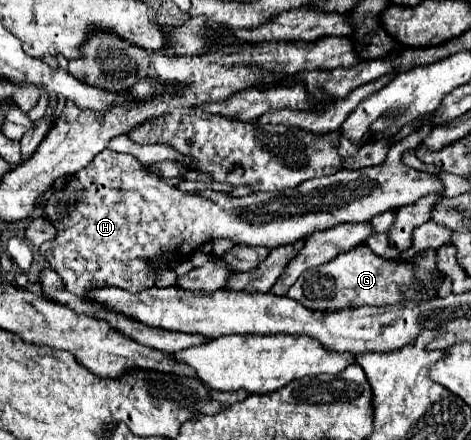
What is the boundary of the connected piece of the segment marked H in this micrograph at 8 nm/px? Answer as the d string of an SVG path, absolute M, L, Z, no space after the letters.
M424 125L422 131L416 131L398 141L382 165L356 171L340 169L334 175L304 181L300 187L294 187L292 191L260 191L248 197L234 197L212 189L206 189L206 193L186 193L180 191L176 185L168 185L162 175L148 171L148 167L140 163L134 155L104 149L100 151L100 155L92 159L92 163L88 163L88 167L76 171L72 179L66 179L62 187L56 189L52 197L44 203L44 217L54 225L56 237L40 245L38 253L60 275L64 287L78 297L88 297L92 291L108 285L136 293L154 287L156 271L160 267L176 267L178 263L188 261L194 251L198 251L204 243L214 239L230 239L234 243L264 245L268 249L274 249L308 237L314 231L330 229L340 223L362 223L364 219L372 219L374 215L380 215L388 209L398 209L402 205L416 203L418 199L430 193L440 197L444 195L444 185L438 177L410 169L400 161L406 149L418 147L422 143L422 139L428 135L428 129L430 127Z

